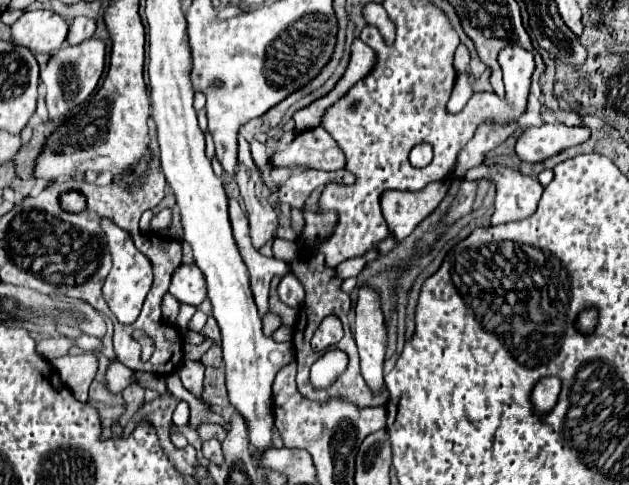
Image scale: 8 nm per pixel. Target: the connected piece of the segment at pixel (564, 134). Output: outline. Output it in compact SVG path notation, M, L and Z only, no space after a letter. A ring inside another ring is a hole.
M541 125L527 129L517 145L515 151L521 161L539 163L561 151L581 145L591 137L589 127L567 127L567 125Z

